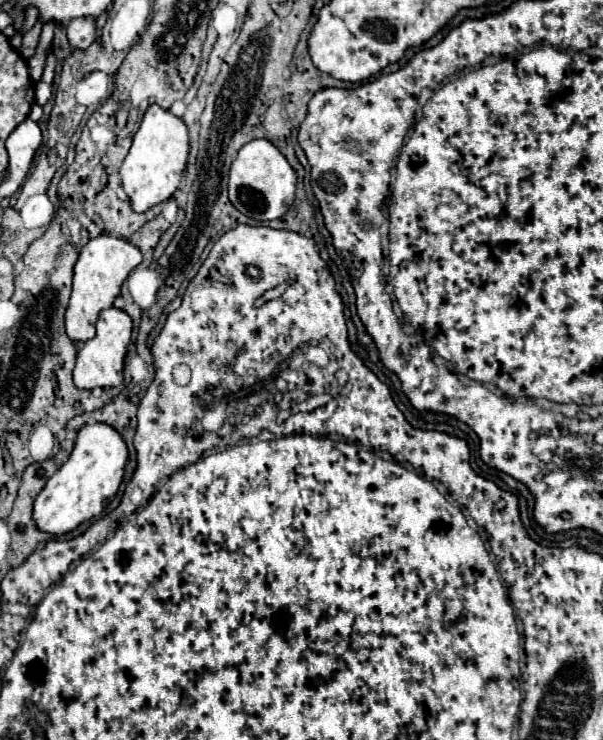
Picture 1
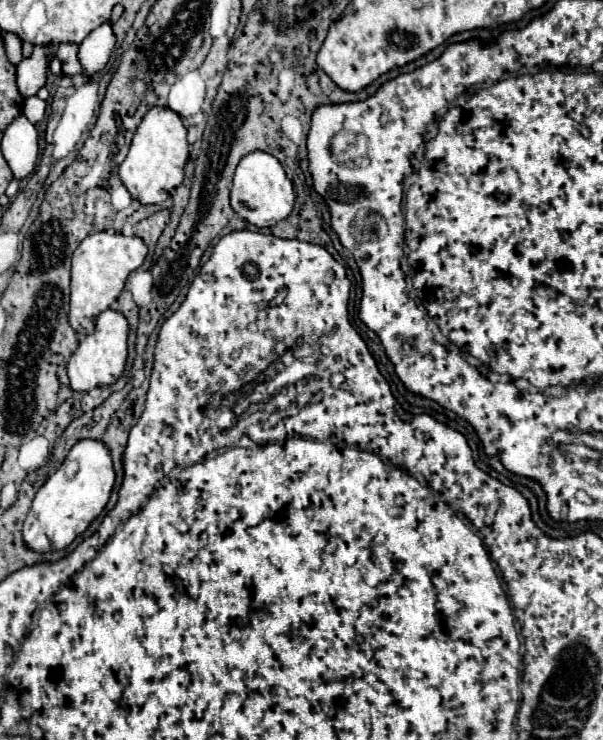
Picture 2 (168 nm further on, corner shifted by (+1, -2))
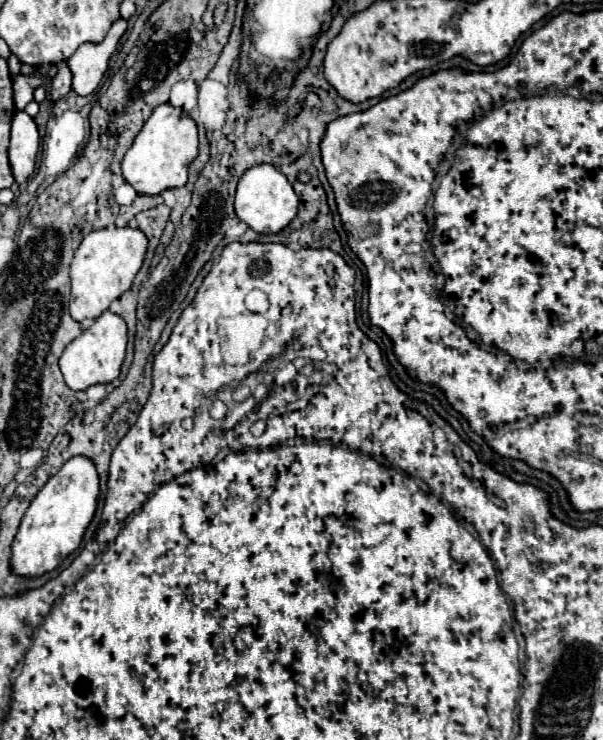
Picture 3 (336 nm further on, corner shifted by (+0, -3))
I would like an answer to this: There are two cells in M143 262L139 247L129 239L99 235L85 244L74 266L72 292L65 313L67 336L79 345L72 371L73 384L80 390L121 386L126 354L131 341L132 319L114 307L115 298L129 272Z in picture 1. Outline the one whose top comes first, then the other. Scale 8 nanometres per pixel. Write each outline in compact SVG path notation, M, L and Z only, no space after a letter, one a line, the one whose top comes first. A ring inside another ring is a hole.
M99 235L85 244L74 266L72 292L65 313L65 330L67 336L77 344L96 335L96 321L104 309L114 305L115 298L121 293L121 285L129 272L143 262L139 247L132 245L129 239L113 235Z
M112 306L104 309L96 321L96 335L93 339L80 343L76 364L72 371L73 384L80 390L95 387L111 388L121 386L126 354L131 341L132 319L126 311Z

